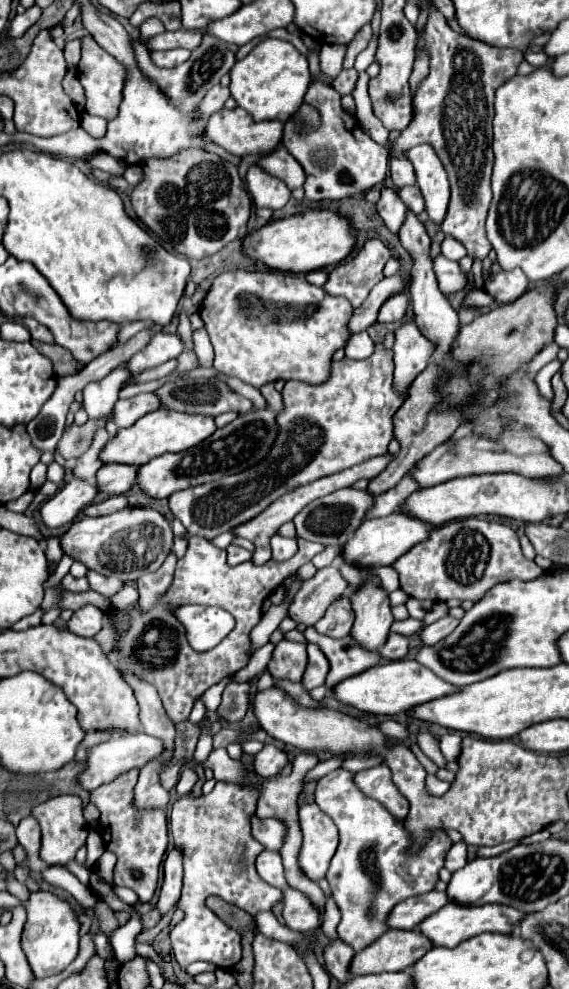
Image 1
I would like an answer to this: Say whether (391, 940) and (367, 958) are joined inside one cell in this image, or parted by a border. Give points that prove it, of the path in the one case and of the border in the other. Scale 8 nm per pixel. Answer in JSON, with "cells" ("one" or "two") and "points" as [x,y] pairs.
{"cells":"one","points":[[383,956]]}

